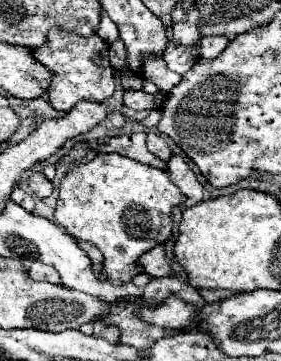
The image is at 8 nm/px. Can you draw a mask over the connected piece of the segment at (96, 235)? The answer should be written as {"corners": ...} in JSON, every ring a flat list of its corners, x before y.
{"corners":[[97,153,89,163,73,165,61,181,55,221,75,239,85,239,103,253,99,277,131,281,141,273,137,257,173,237,171,211,181,201,185,195,169,181,167,171,119,153]]}

